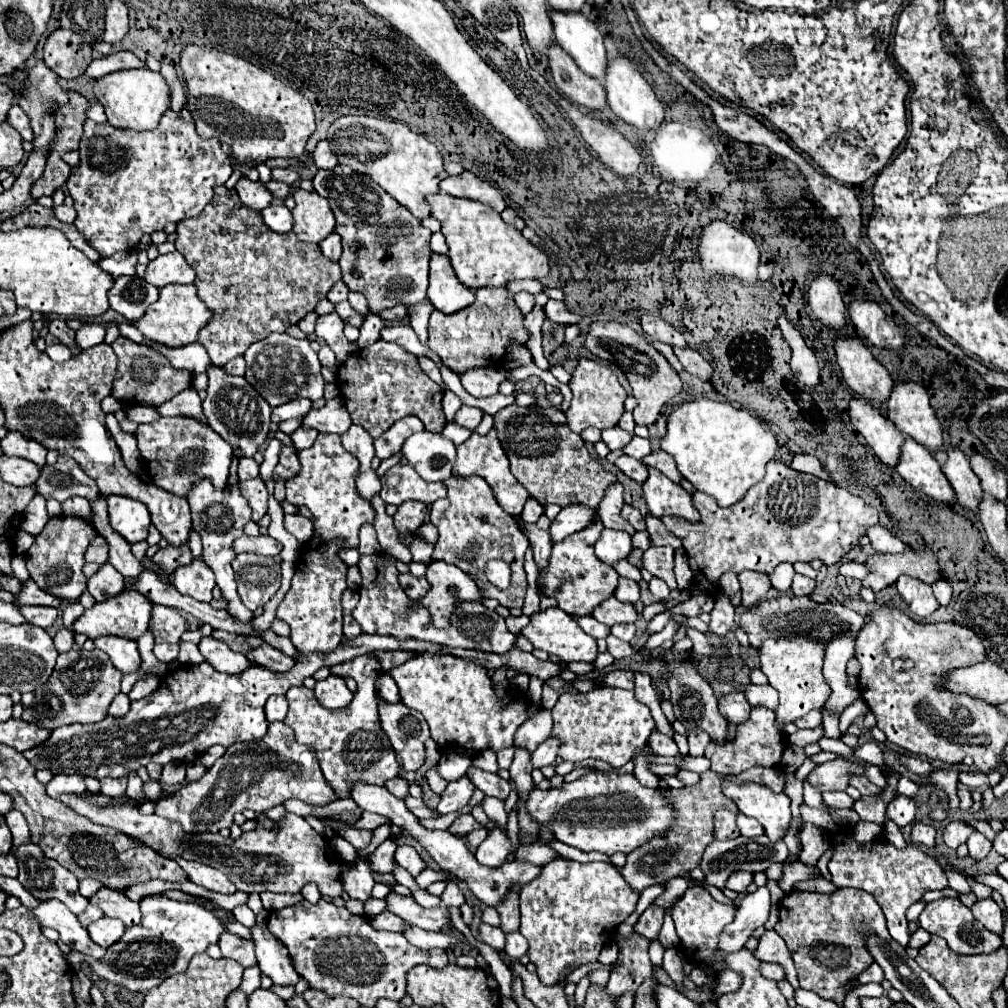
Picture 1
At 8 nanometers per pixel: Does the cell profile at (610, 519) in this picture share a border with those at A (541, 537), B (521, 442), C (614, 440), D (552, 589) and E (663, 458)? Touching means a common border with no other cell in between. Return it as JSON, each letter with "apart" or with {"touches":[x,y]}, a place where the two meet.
{"A":"apart","B":{"touches":[604,492]},"C":"apart","D":{"touches":[601,521]},"E":"apart"}

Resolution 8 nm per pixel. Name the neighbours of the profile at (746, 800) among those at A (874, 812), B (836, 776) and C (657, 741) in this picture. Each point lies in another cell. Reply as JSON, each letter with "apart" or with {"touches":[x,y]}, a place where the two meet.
{"A":"apart","B":"apart","C":"apart"}

